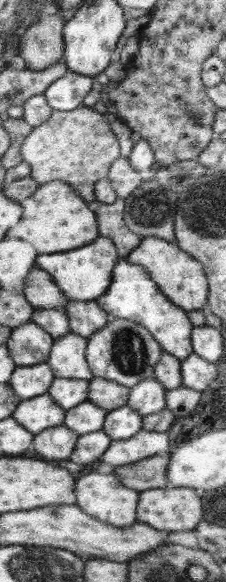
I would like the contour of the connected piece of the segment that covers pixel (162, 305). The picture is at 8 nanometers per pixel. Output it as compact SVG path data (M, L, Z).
M120 259L117 263L117 277L112 277L113 289L95 301L112 318L129 319L145 326L164 351L182 361L193 353L191 332L194 325L189 321L187 311L175 305L152 280L151 274L142 265Z

